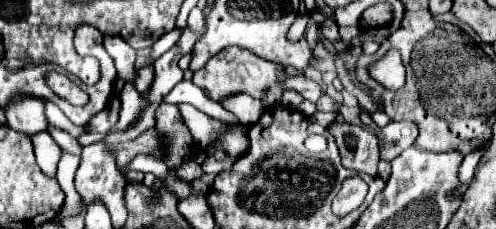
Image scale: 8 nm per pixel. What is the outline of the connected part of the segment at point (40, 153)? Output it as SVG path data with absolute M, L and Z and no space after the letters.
M49 133L31 135L31 141L35 145L35 157L37 157L41 171L49 177L55 177L57 175L57 163L59 163L59 157L63 153L61 147L55 143L55 139Z

